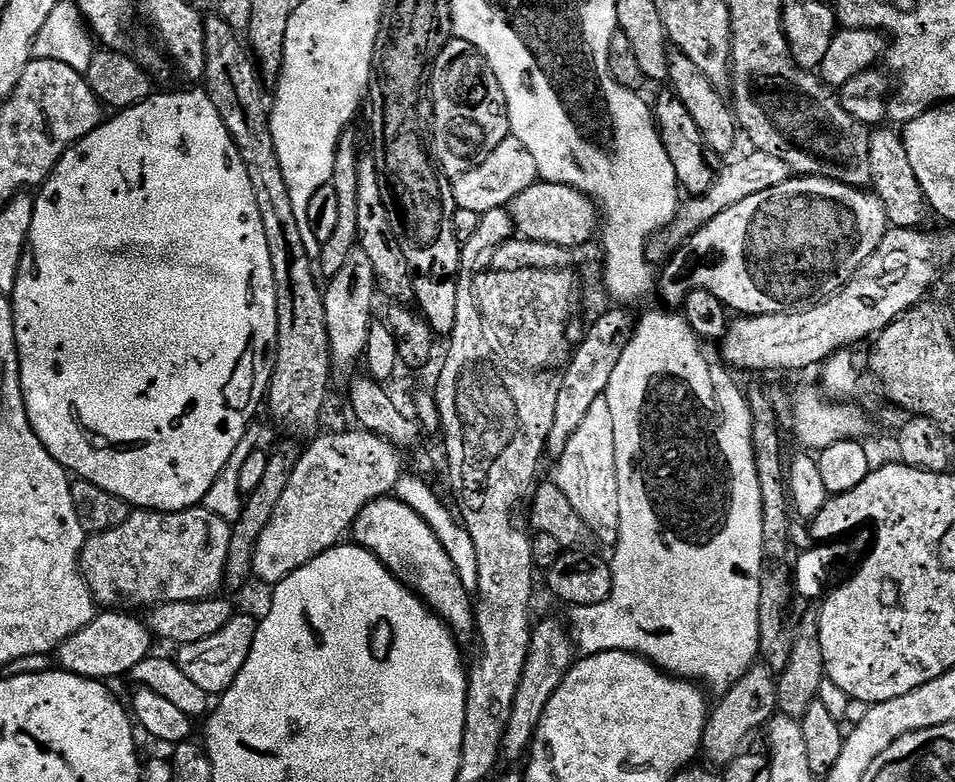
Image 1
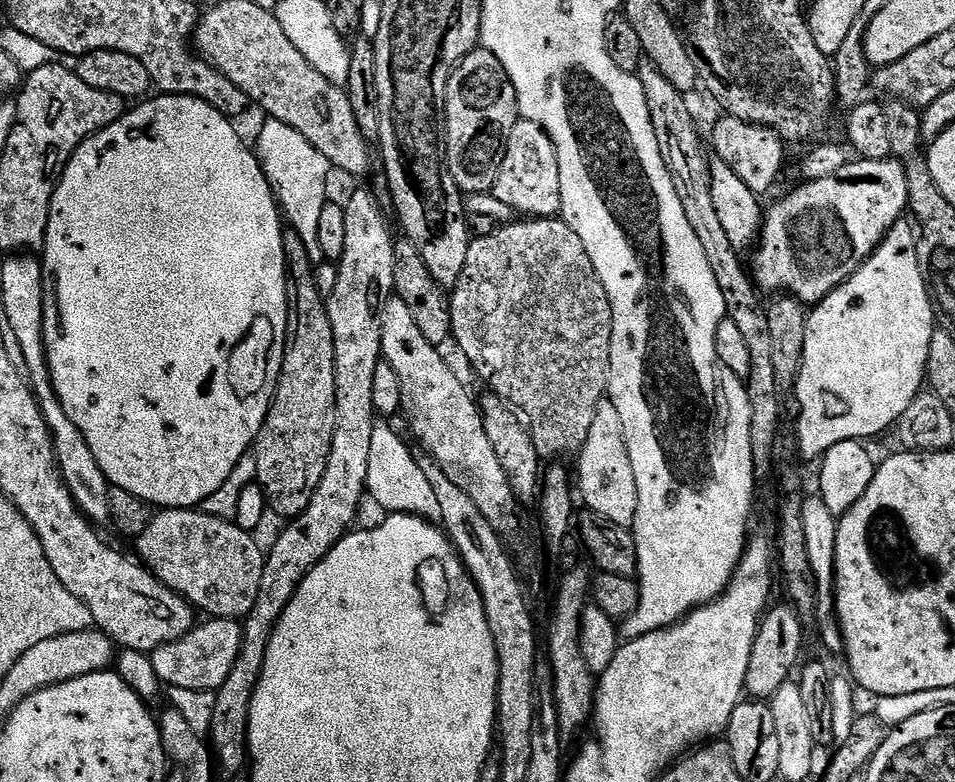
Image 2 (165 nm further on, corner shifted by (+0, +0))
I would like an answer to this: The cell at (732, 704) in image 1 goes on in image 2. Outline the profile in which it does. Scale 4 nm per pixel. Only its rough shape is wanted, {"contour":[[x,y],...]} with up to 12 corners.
{"contour":[[773,603],[756,632],[744,687],[767,701],[801,663],[805,621]]}

